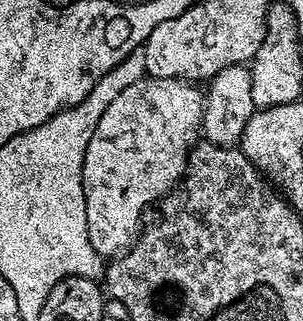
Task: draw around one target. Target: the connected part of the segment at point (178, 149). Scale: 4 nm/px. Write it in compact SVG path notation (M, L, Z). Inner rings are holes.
M155 76L132 82L132 86L120 90L120 94L108 102L108 110L100 114L92 142L88 142L82 171L88 238L92 242L92 250L96 250L98 256L117 258L128 251L140 235L138 219L142 211L149 204L157 205L183 179L188 168L190 149L194 147L202 130L203 103L204 92L201 87L185 80Z

